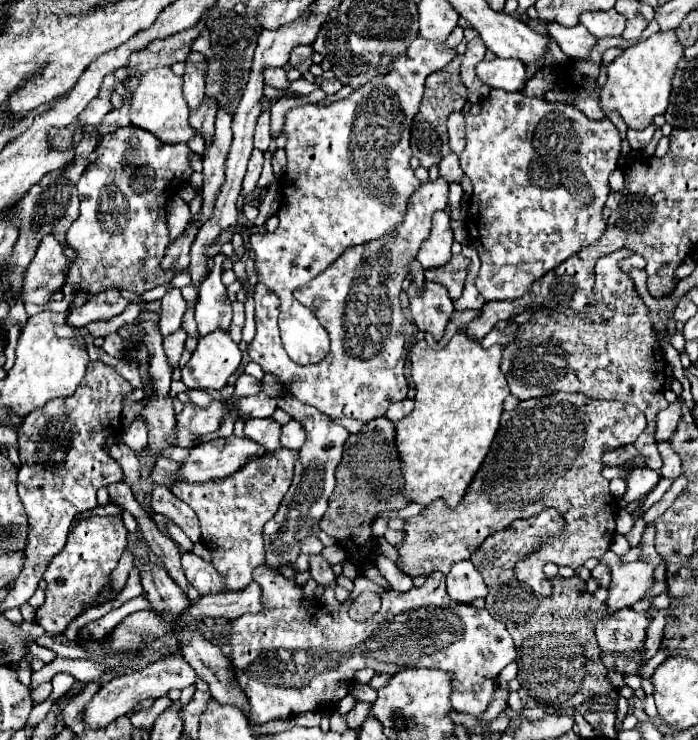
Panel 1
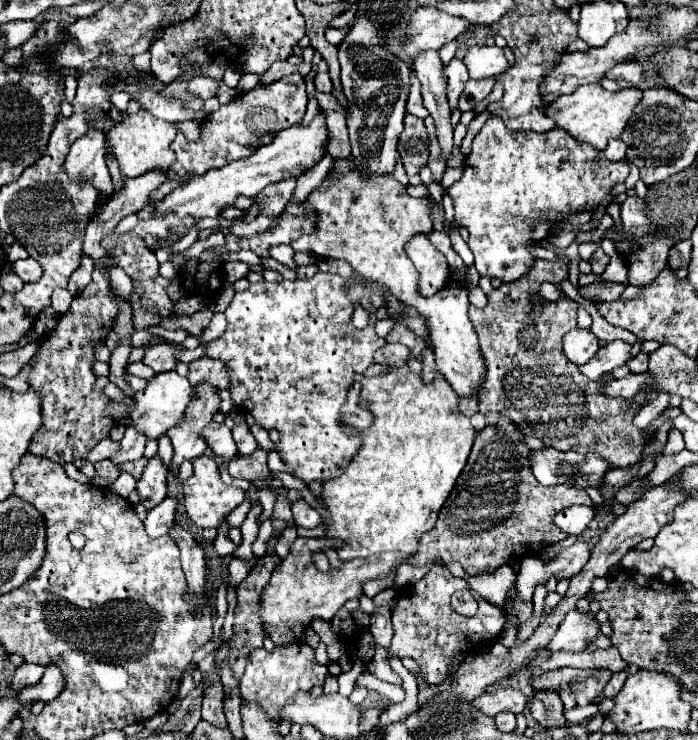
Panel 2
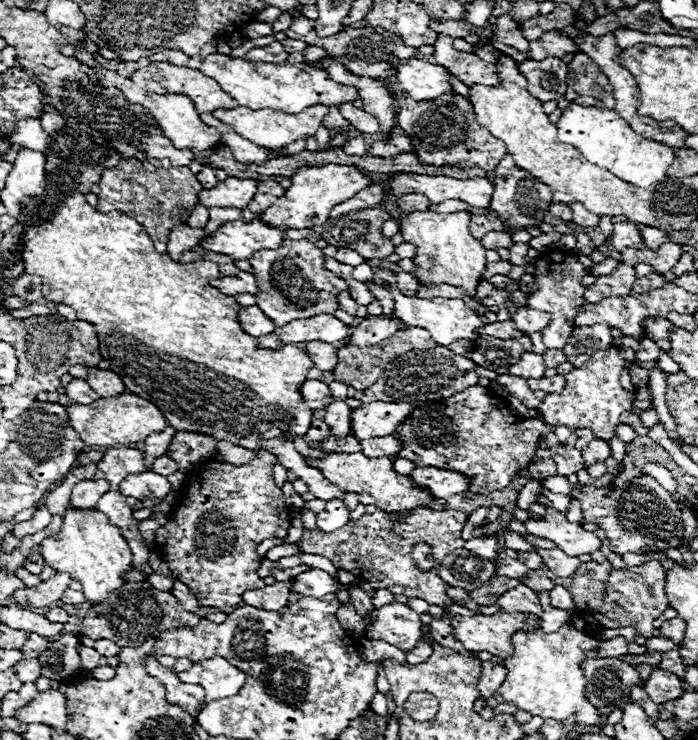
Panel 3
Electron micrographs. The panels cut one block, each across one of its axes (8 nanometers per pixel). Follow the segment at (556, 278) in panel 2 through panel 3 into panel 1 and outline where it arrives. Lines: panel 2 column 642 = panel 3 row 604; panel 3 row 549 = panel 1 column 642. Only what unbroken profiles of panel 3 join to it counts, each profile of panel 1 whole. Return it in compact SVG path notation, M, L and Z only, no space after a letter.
M618 250L616 254L608 254L596 262L596 286L592 294L592 302L584 312L558 312L550 308L538 310L532 320L524 322L522 328L516 334L516 340L504 348L504 358L500 364L500 370L504 370L504 376L510 384L510 392L520 398L540 398L546 392L580 392L588 398L598 398L598 400L620 400L624 404L636 404L638 410L644 412L648 426L646 430L638 436L636 444L626 444L620 448L610 450L604 454L604 462L612 466L620 466L636 456L642 456L646 460L646 466L652 470L660 470L660 454L656 450L656 414L668 406L664 398L664 384L666 384L666 358L660 348L658 334L654 330L654 322L650 318L648 306L642 302L638 296L634 282L620 270L620 262L628 256L632 256L632 250Z

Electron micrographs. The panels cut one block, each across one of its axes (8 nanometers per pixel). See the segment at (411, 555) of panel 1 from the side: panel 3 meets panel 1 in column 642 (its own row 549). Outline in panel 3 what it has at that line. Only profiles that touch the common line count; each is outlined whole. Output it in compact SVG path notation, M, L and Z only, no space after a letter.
M424 542L414 545L414 560L416 560L416 564L418 564L420 568L424 568L424 570L430 570L430 568L436 564L436 560L430 556L428 544Z

